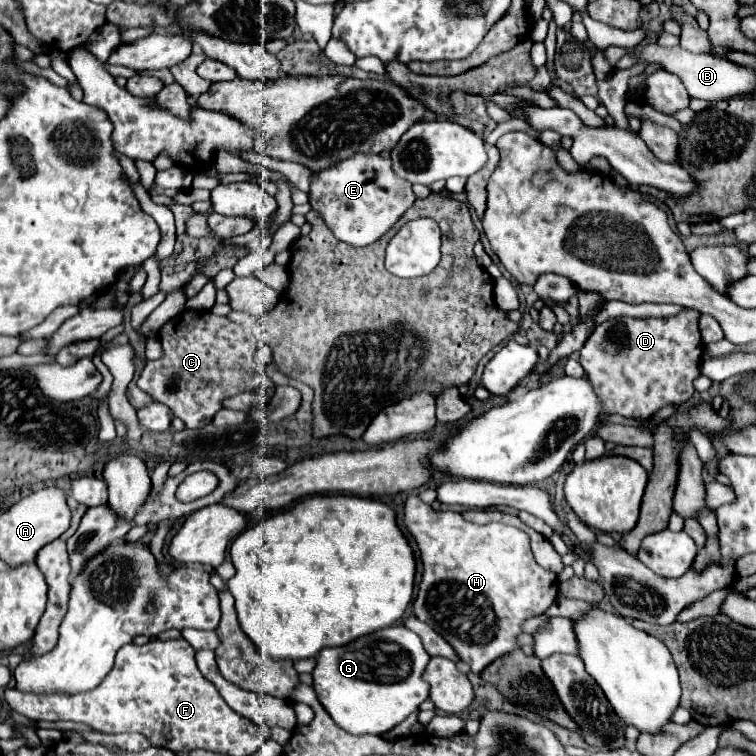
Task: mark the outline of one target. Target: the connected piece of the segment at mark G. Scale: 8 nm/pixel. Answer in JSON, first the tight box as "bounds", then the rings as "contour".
{"bounds":[313,626,429,734],"contour":[[[389,626],[353,642],[337,648],[325,648],[317,656],[317,664],[313,674],[313,690],[321,700],[323,708],[329,716],[349,734],[383,734],[403,722],[409,714],[413,714],[419,704],[429,696],[429,684],[421,680],[421,674],[429,662],[429,654],[425,652],[421,640],[415,632],[407,630],[405,626]]]}

